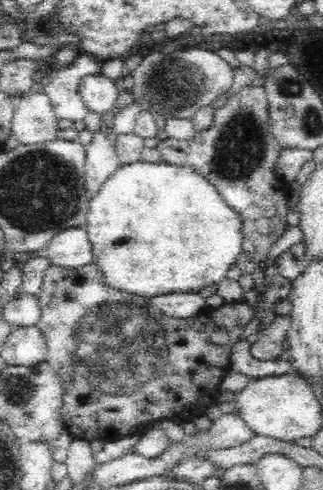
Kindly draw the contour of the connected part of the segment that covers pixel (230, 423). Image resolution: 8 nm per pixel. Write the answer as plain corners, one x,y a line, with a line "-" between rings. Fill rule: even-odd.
242,411
226,413
214,421
210,434
198,434
196,438
187,436
192,449
205,449
208,446
226,448
236,447
251,440
257,433
244,421

